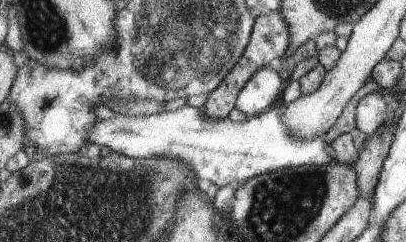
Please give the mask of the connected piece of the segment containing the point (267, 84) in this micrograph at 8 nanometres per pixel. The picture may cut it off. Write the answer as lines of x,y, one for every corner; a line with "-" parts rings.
263,67
241,91
236,109
250,118
259,116
283,100
285,81
273,67

